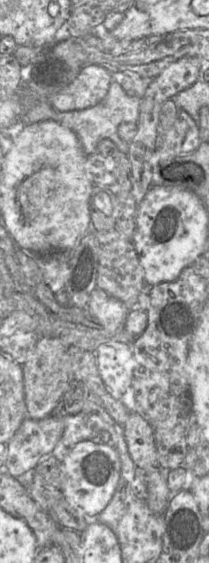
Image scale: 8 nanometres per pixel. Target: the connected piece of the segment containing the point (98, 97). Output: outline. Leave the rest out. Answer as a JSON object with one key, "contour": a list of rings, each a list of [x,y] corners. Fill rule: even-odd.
{"contour":[[[101,65],[84,66],[75,78],[48,97],[59,112],[83,110],[100,103],[107,95],[114,76]]]}

